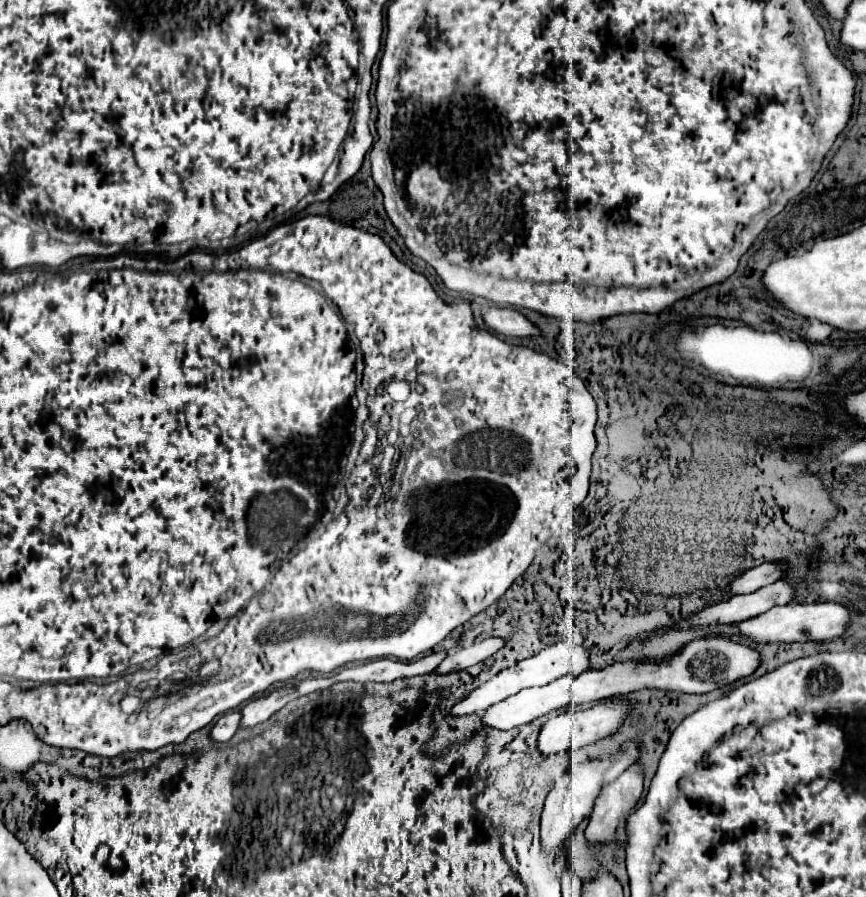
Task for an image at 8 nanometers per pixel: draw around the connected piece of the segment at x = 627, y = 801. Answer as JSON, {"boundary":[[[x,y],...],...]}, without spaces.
{"boundary":[[[634,763],[624,773],[620,773],[616,781],[604,783],[586,829],[586,839],[592,847],[598,847],[614,837],[620,817],[638,803],[642,795],[642,781],[644,767],[640,763]]]}

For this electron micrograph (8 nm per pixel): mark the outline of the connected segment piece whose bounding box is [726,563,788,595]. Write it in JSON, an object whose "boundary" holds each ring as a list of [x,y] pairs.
{"boundary":[[[764,563],[760,567],[754,567],[754,569],[742,573],[740,577],[736,577],[726,591],[732,593],[732,595],[758,591],[760,587],[766,587],[770,583],[780,581],[786,571],[788,571],[786,563]]]}

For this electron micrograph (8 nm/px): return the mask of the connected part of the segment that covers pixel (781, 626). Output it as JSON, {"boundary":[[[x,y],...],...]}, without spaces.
{"boundary":[[[790,603],[790,605],[778,605],[766,611],[764,615],[758,615],[754,619],[736,623],[742,635],[750,637],[756,643],[794,643],[794,641],[824,641],[844,635],[844,631],[850,625],[850,611],[842,603]]]}

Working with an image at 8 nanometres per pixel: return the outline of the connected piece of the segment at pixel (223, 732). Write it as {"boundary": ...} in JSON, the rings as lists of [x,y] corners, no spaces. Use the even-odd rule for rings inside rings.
{"boundary":[[[240,711],[226,713],[226,715],[220,717],[218,723],[212,727],[210,735],[212,735],[214,741],[230,741],[232,735],[238,731],[238,725],[240,725]]]}

